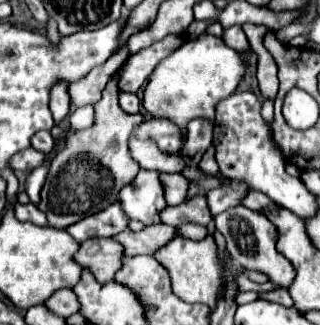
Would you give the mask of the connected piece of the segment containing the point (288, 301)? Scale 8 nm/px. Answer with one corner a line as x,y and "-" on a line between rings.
279,288
277,290
260,293
259,298
280,303
286,307
292,307
294,305
294,301
290,297
288,290
284,288

